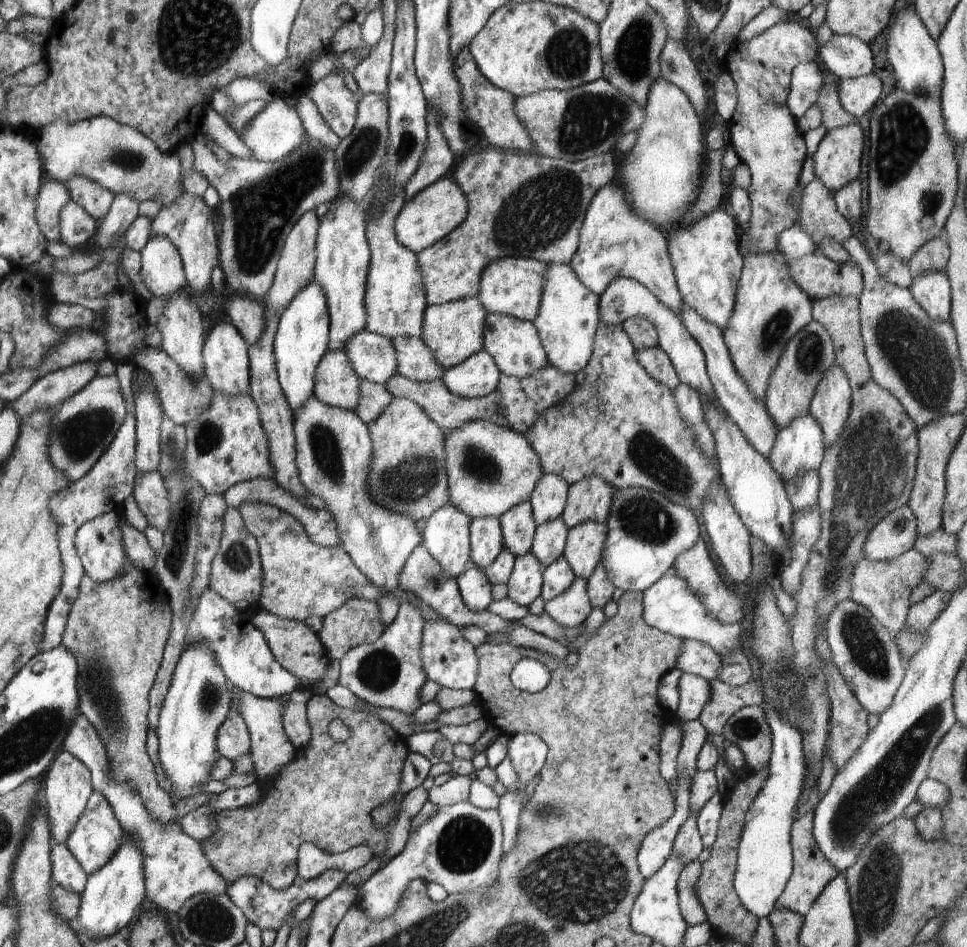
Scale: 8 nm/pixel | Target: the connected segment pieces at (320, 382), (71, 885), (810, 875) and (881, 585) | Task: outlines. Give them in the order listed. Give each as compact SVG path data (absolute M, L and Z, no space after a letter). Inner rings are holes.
M326 351L315 370L313 396L327 405L354 411L360 398L359 380L344 351Z
M53 843L51 848L51 875L53 884L60 885L62 888L79 895L84 892L88 874L66 845Z
M815 812L802 815L792 823L791 843L793 848L793 871L789 881L786 883L780 898L774 905L774 911L789 910L805 916L812 908L814 901L821 895L826 884L830 882L839 872L826 860L817 845L813 835L813 816Z
M912 548L903 555L888 561L875 561L862 557L853 566L850 599L867 608L891 635L895 635L907 624L907 614L911 605L911 590L923 581L929 562L925 555Z

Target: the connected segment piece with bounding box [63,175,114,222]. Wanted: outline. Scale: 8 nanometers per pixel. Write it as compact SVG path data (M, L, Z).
M74 175L63 184L70 198L81 206L92 218L100 222L111 209L114 194L87 176Z

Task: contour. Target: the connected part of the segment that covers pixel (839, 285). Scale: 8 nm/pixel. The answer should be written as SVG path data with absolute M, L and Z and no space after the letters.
M821 252L808 256L785 260L789 264L789 277L812 299L821 299L834 295L858 297L863 291L862 273L858 265L851 260L850 264L839 265Z

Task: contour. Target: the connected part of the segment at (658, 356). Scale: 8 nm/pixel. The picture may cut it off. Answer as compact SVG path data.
M658 347L640 349L635 352L640 366L665 387L674 389L678 386L679 376L669 356Z

